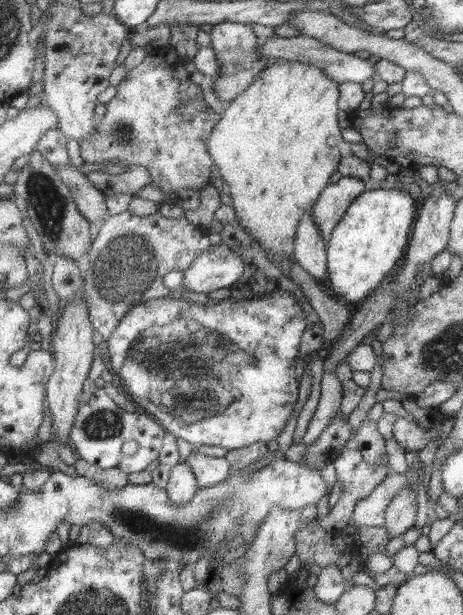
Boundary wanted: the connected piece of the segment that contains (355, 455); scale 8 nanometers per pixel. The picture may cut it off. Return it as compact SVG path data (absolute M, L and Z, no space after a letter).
M352 444L346 446L332 462L336 470L336 476L339 481L342 482L342 491L340 499L336 506L334 505L329 512L329 515L318 519L318 523L325 527L328 531L341 530L348 524L352 523L352 514L355 507L361 499L365 499L375 488L379 487L379 484L383 482L383 479L390 474L389 465L386 462L380 462L380 464L369 464L365 462L362 454Z

